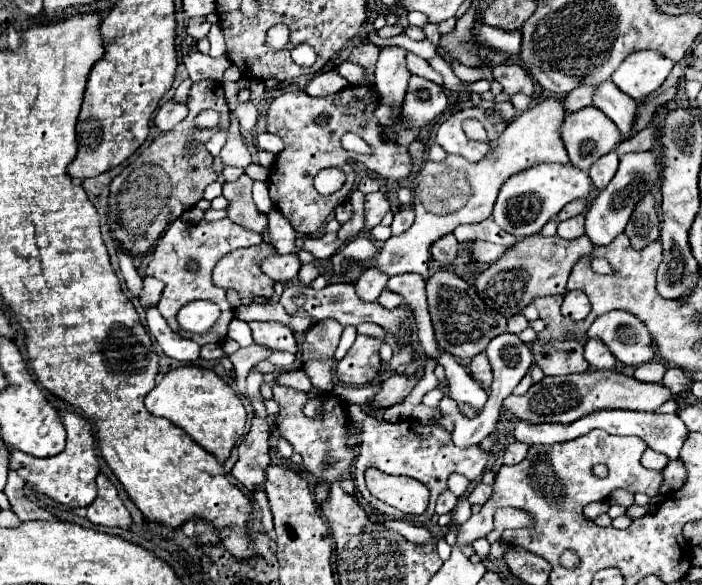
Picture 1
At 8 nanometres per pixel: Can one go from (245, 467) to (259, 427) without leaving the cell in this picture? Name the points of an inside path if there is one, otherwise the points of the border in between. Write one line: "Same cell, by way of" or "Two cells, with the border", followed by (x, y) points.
Same cell, by way of (250, 453), (257, 436)

